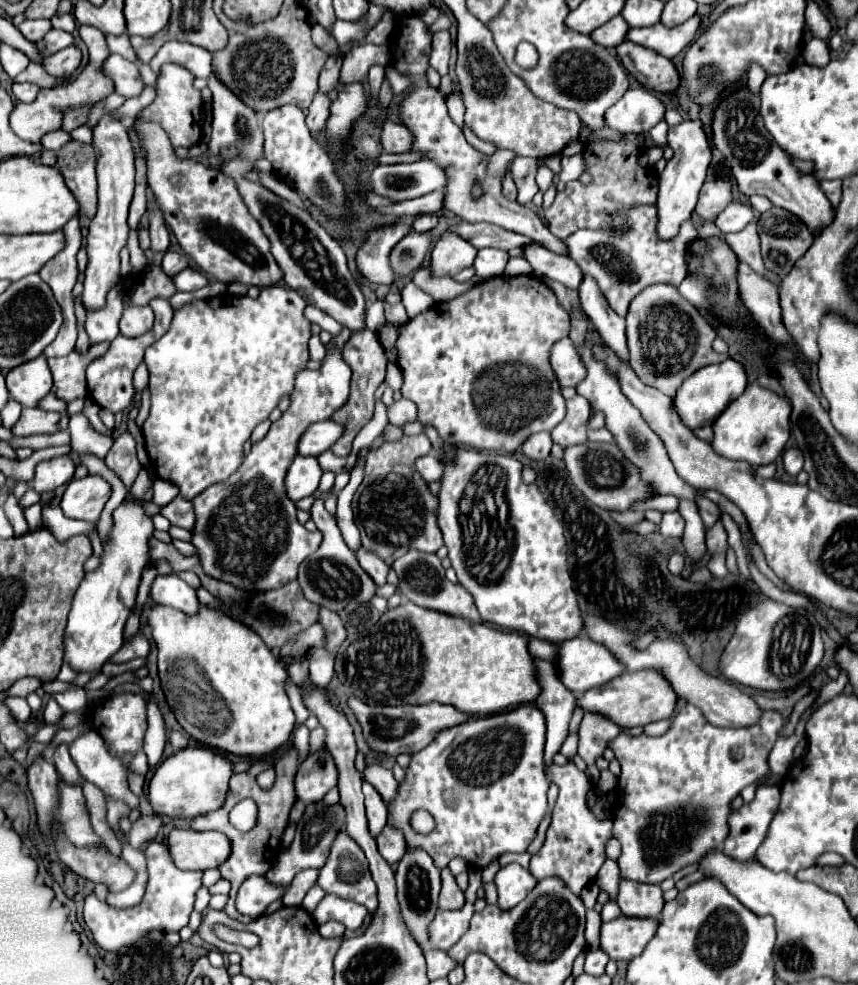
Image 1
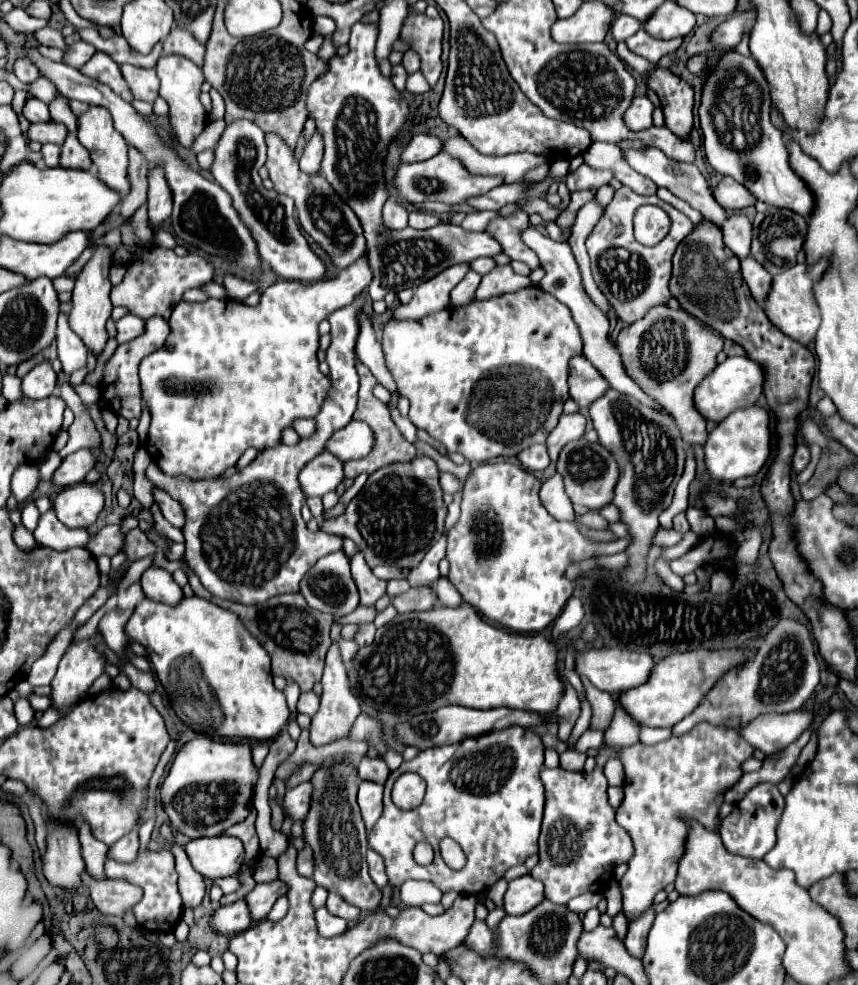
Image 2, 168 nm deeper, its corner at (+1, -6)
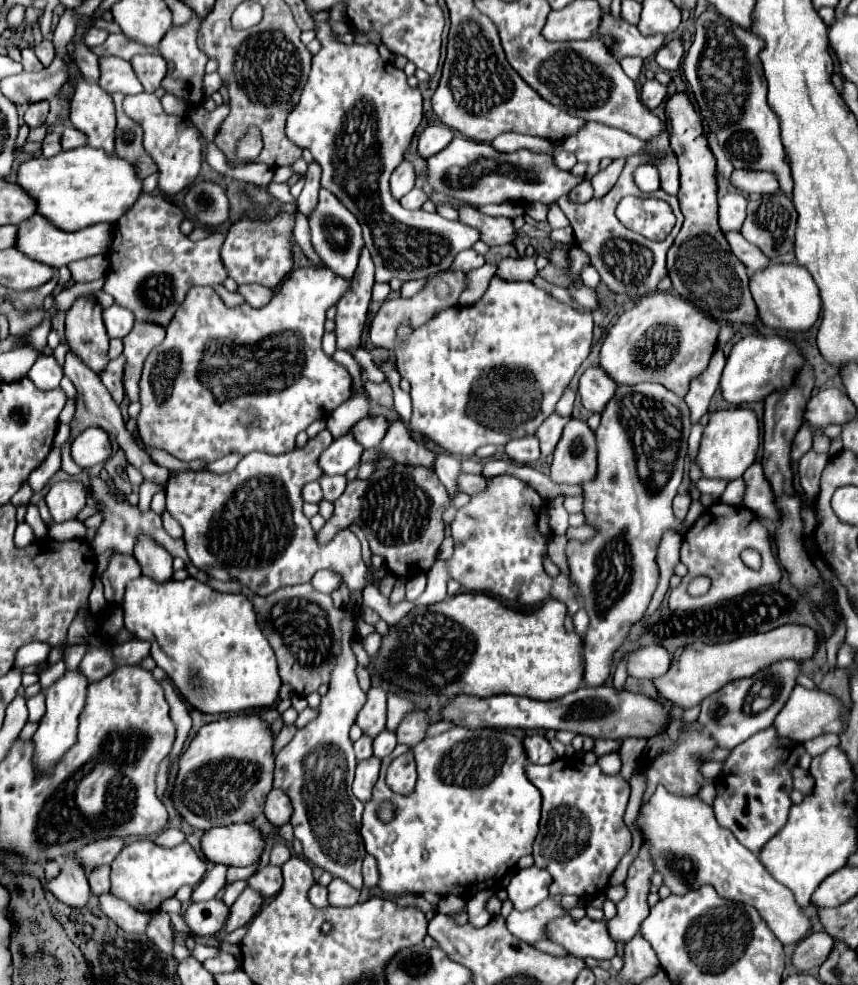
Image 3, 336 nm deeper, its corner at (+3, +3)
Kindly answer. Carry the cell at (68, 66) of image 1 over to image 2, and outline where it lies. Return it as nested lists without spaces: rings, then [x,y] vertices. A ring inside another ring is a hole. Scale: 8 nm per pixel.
[[[78,40],[78,42],[72,42],[72,44],[68,46],[62,62],[68,64],[68,66],[72,66],[72,68],[78,68],[78,70],[80,70],[80,68],[84,66],[84,62],[86,62],[88,58],[92,58],[94,52],[96,52],[96,50],[94,50],[90,44],[86,44],[84,40]]]

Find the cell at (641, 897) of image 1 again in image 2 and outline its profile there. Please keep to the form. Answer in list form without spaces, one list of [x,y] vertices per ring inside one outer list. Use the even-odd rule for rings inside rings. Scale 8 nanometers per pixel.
[[[650,906],[648,910],[644,910],[640,916],[636,916],[634,920],[628,922],[628,934],[626,934],[626,948],[630,952],[634,952],[634,956],[640,956],[644,954],[644,944],[646,944],[646,936],[648,936],[648,930],[652,928],[652,922],[654,922],[654,908]]]

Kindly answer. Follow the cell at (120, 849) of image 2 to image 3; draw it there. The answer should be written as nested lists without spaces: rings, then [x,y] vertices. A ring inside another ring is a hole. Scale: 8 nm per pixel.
[[[100,839],[76,851],[74,859],[84,867],[86,873],[90,873],[94,867],[110,865],[120,853],[120,849],[122,849],[122,839]]]

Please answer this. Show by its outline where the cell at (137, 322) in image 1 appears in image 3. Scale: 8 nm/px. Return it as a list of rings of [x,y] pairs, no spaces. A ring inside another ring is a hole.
[[[112,305],[112,307],[104,309],[102,319],[106,325],[108,337],[124,337],[130,333],[130,329],[134,325],[134,315],[120,305]]]

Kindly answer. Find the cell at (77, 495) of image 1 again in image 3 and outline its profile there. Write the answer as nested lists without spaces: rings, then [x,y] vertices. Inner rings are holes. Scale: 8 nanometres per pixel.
[[[60,481],[50,487],[46,493],[46,505],[56,523],[64,523],[68,519],[76,519],[80,509],[86,505],[88,491],[82,483],[76,481]]]

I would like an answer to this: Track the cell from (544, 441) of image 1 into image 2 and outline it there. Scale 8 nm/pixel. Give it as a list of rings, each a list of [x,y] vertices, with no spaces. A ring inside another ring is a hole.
[[[532,444],[530,448],[526,448],[524,452],[518,454],[518,460],[522,462],[522,466],[526,470],[544,470],[548,464],[550,464],[550,458],[548,458],[548,448],[546,444]]]

